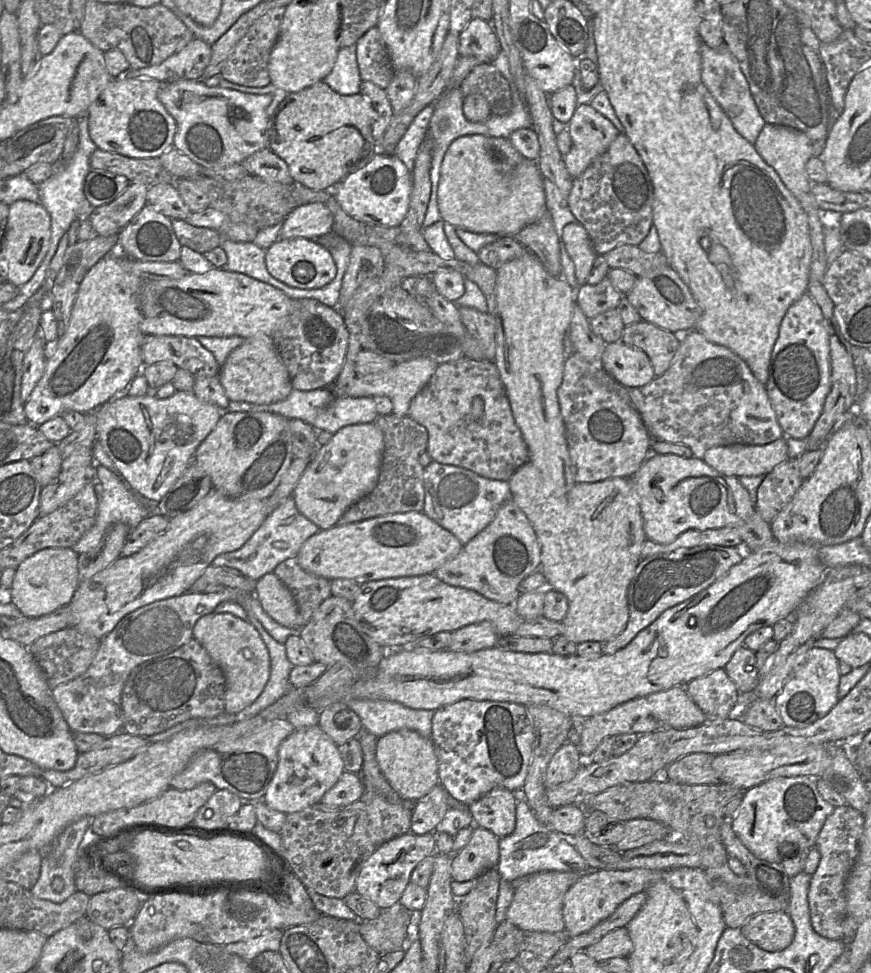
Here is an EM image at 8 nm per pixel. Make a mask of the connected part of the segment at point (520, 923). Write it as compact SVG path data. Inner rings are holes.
M544 871L529 875L515 886L506 920L523 931L555 933L564 930L563 898L581 875L576 872Z

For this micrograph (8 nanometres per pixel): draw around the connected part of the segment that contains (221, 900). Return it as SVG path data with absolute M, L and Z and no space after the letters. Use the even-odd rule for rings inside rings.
M218 892L206 897L166 894L151 896L143 902L127 927L137 950L151 953L181 938L213 945L236 943L272 929L286 930L310 924L321 915L315 908L298 909L291 904L280 903L275 895L262 892Z

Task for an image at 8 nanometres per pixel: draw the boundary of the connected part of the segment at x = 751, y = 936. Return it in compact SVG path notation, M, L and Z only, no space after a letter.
M783 911L756 914L740 930L749 941L768 952L784 950L795 934L792 919Z

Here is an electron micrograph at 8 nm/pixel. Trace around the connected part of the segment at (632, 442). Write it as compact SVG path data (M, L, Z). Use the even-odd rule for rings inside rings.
M577 353L569 354L564 362L562 382L557 390L560 412L565 425L566 439L575 482L597 482L612 477L631 478L650 454L653 438L638 411L626 395L619 395L597 382L595 365Z

